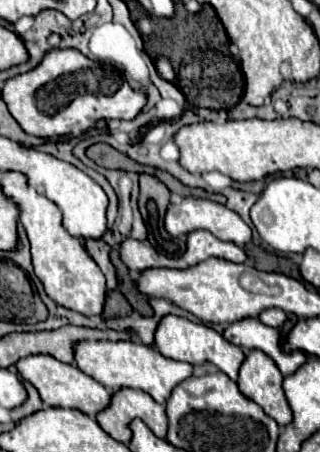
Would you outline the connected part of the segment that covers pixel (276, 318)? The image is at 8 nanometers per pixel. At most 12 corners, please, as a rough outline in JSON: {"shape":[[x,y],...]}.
{"shape":[[265,309],[259,315],[265,325],[281,327],[287,319],[281,309]]}

